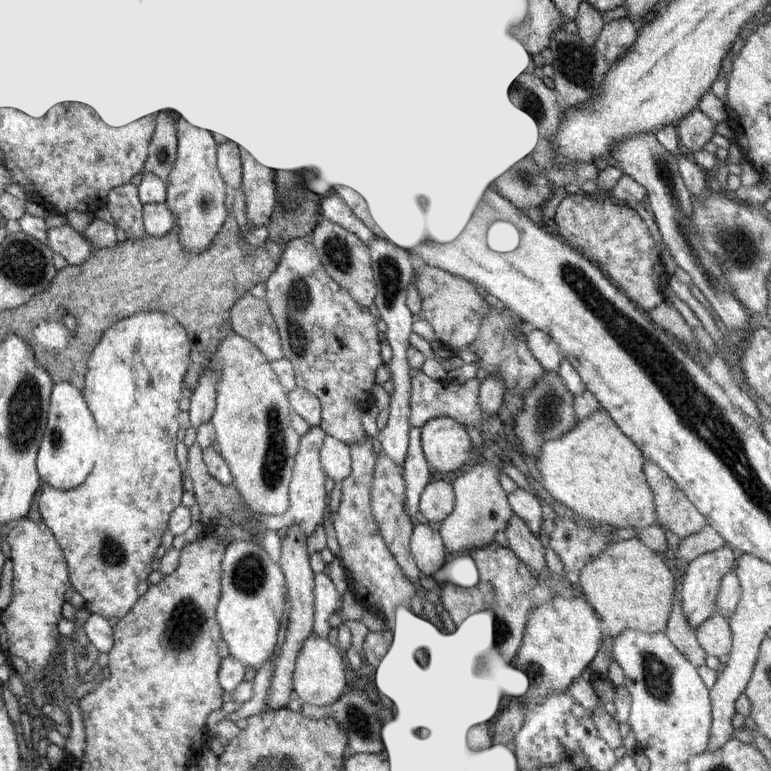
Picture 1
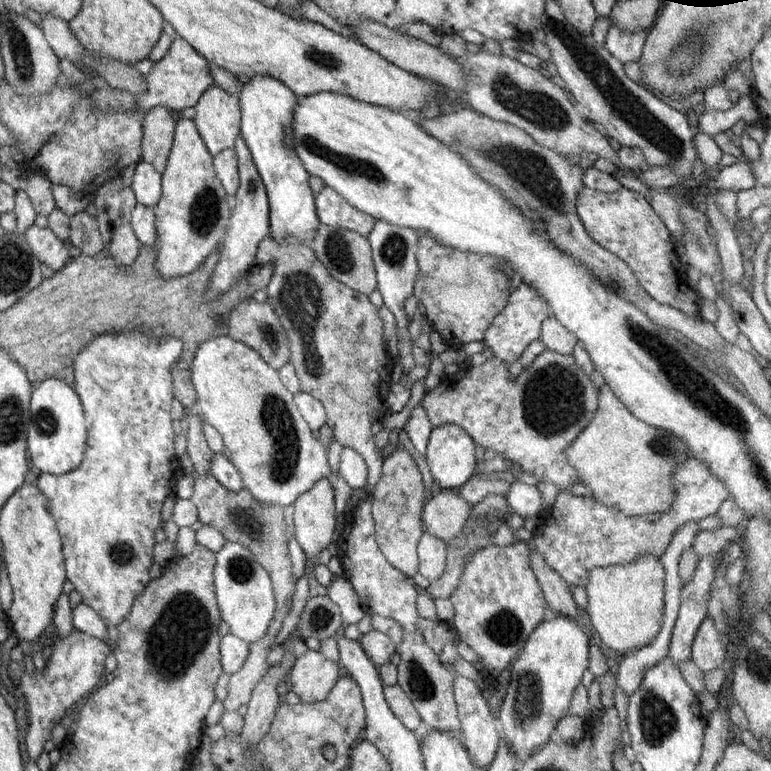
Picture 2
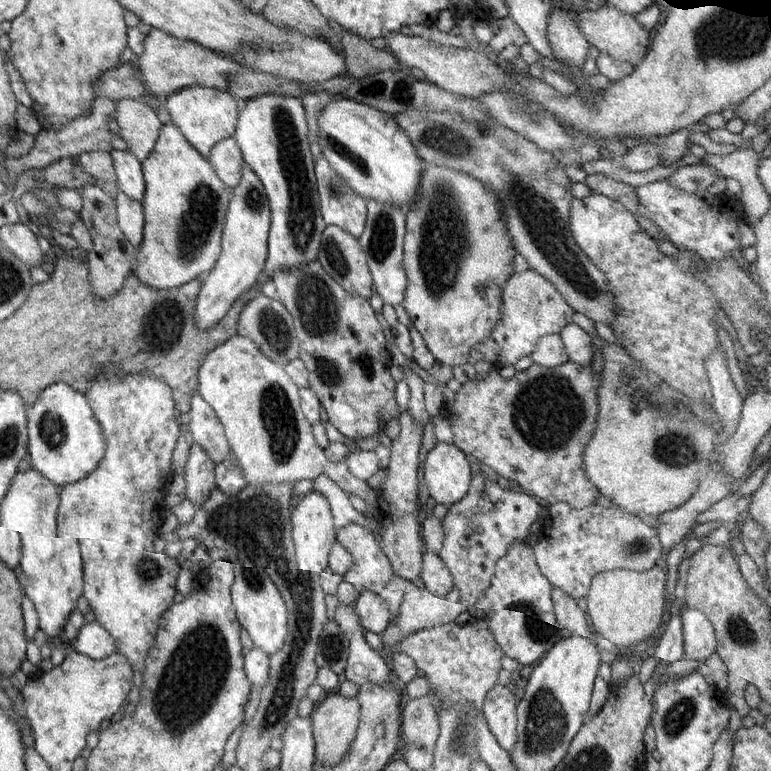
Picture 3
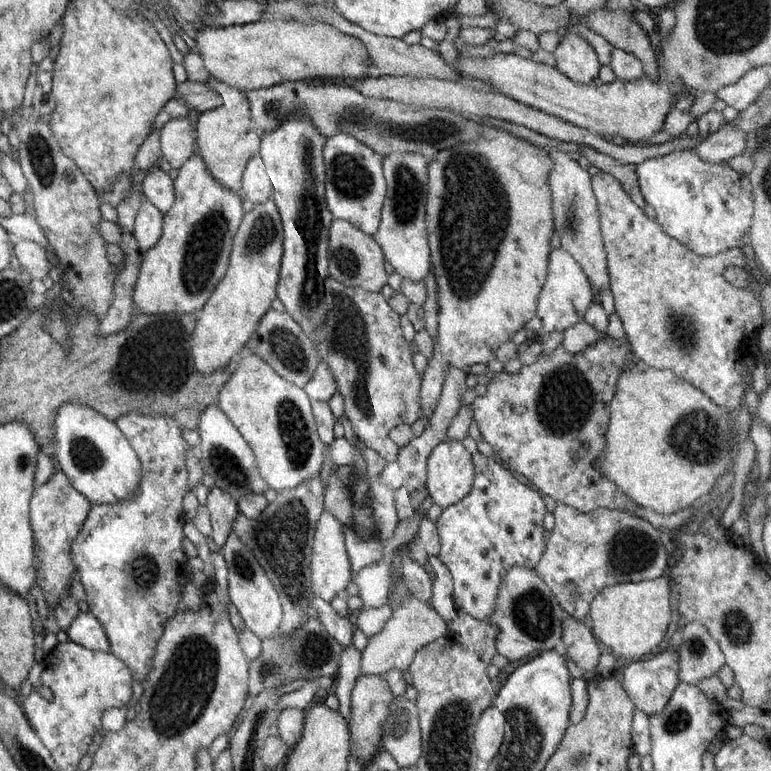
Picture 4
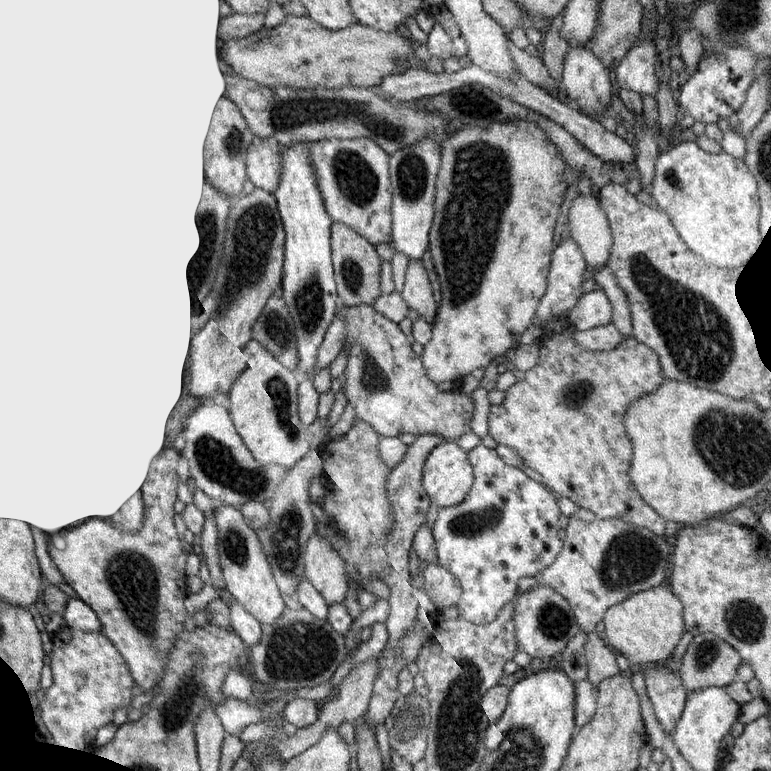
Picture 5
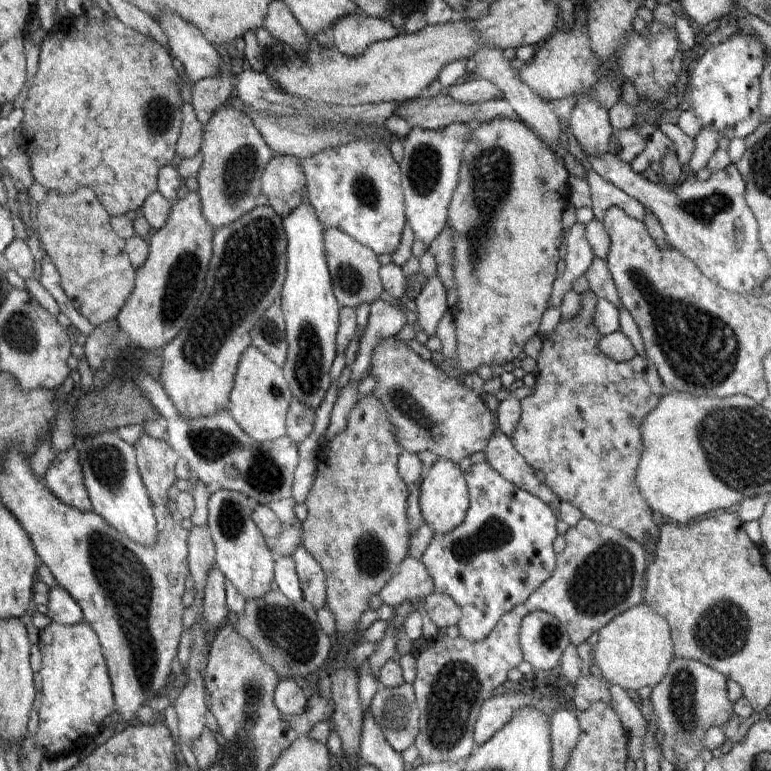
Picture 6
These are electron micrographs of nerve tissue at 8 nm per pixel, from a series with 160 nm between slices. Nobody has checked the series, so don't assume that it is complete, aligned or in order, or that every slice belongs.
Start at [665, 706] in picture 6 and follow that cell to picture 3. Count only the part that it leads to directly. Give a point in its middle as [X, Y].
[699, 641]

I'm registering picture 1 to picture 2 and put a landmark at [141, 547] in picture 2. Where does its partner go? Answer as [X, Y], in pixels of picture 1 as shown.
[145, 558]

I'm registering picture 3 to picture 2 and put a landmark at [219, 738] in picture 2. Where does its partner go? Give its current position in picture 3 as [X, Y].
[235, 770]

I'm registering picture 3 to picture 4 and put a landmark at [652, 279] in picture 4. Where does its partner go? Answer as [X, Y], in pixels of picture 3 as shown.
[656, 293]

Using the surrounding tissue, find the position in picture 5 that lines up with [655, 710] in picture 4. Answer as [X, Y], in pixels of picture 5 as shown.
[673, 702]

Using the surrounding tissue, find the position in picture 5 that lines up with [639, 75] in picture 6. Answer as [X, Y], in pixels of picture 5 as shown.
[637, 58]

